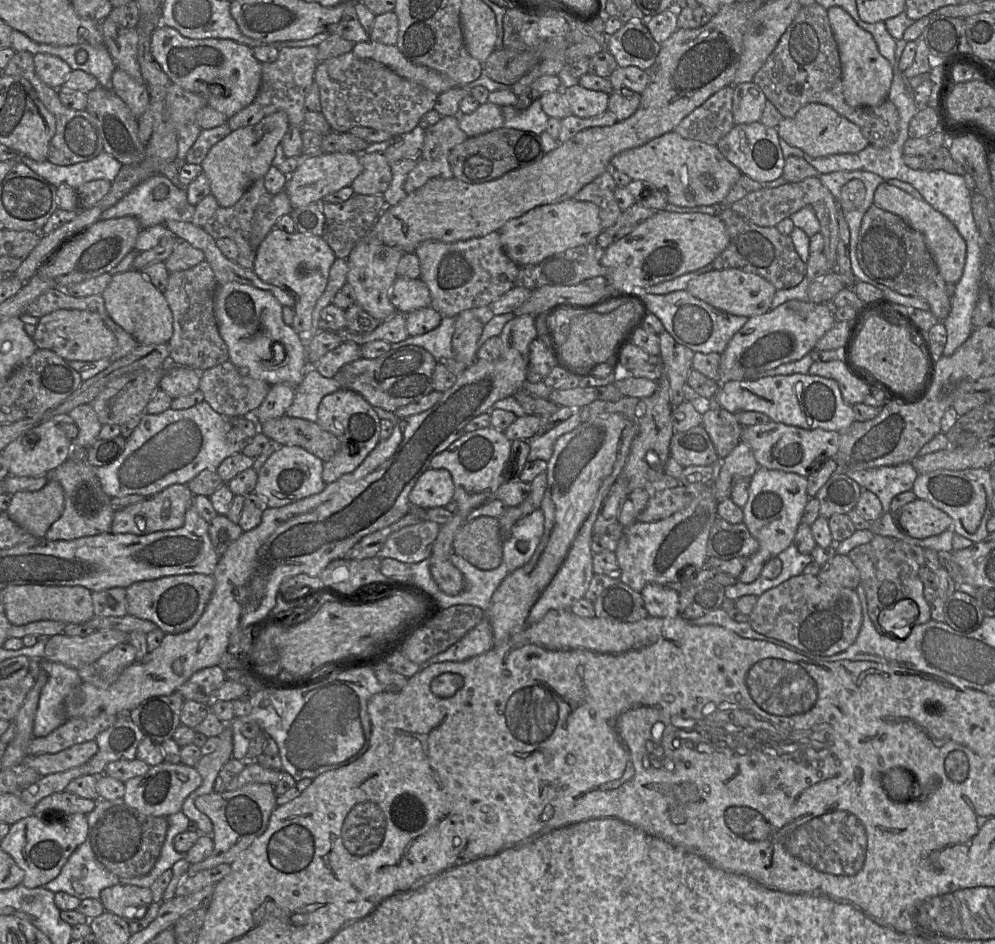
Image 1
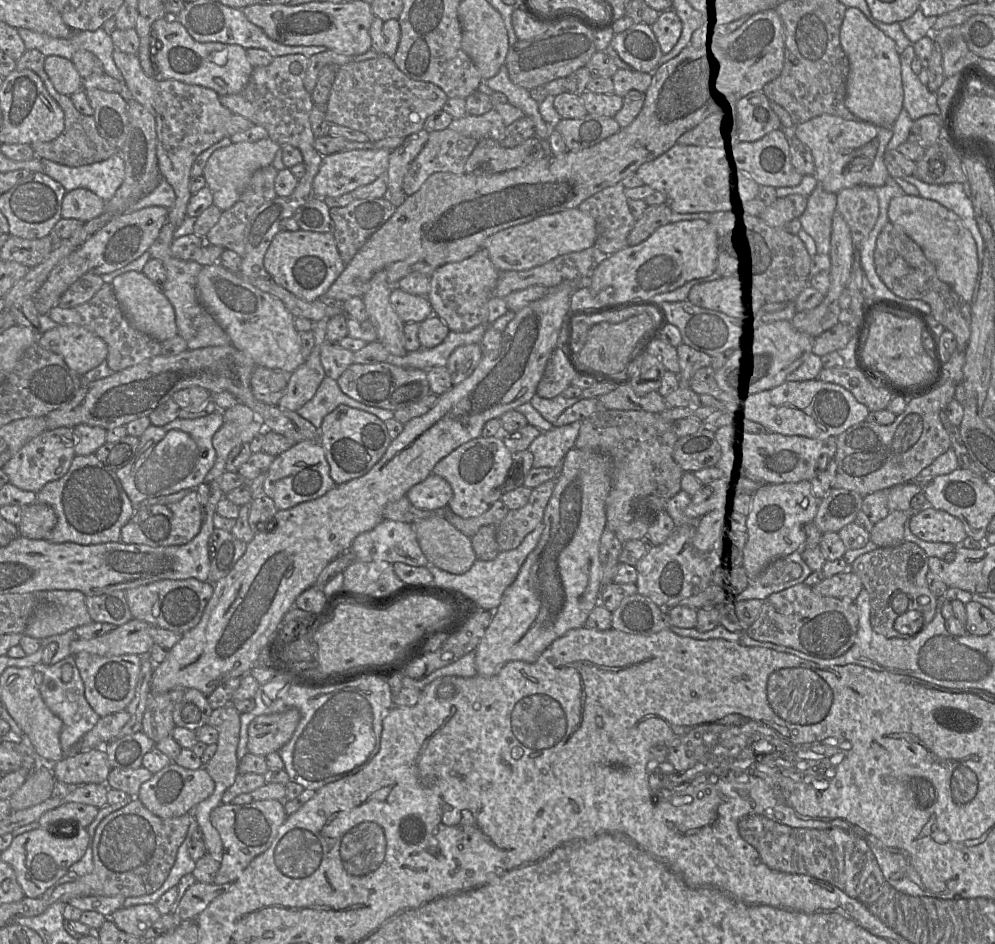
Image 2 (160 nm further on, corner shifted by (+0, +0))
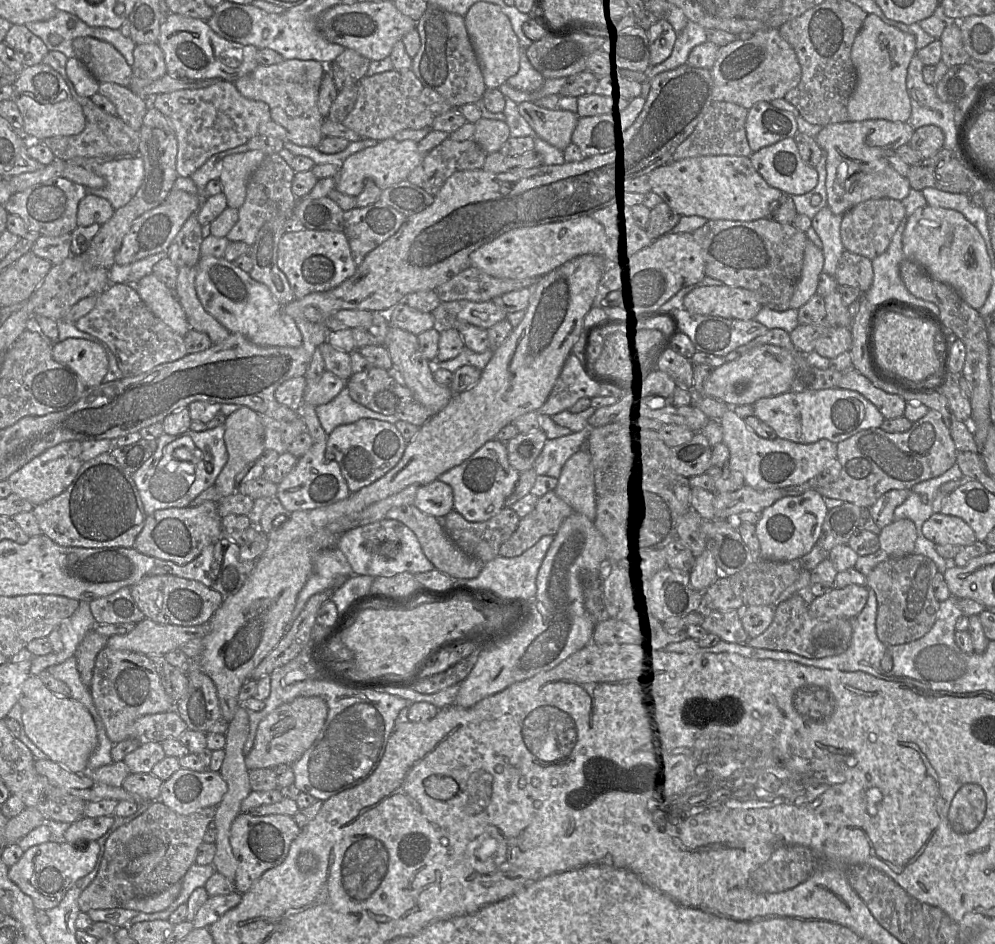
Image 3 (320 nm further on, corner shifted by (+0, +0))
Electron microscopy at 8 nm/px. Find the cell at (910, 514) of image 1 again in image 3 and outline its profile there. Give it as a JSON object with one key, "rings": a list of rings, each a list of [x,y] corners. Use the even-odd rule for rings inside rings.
{"rings":[[[933,513],[922,525],[922,533],[935,545],[969,546],[977,539],[971,527],[961,518]]]}

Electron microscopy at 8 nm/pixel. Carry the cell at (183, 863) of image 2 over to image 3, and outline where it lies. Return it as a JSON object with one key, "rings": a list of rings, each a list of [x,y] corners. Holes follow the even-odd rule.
{"rings":[[[192,864],[181,880],[182,888],[179,896],[165,910],[153,913],[136,911],[136,916],[129,920],[129,926],[144,920],[168,920],[170,915],[182,904],[187,904],[193,891],[204,887],[207,880],[215,873],[213,864]]]}

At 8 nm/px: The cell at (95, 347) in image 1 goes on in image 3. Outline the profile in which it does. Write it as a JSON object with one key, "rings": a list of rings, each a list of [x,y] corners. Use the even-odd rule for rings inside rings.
{"rings":[[[68,338],[54,342],[51,354],[55,362],[70,367],[90,387],[103,383],[109,365],[106,348],[101,342]]]}

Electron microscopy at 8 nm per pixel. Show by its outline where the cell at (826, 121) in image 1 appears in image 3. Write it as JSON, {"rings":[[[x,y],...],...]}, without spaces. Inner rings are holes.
{"rings":[[[864,120],[824,126],[814,138],[826,154],[827,205],[836,215],[843,215],[855,205],[871,200],[889,198],[903,200],[911,187],[906,177],[898,174],[886,161],[889,153],[908,144],[914,129],[907,122]]]}

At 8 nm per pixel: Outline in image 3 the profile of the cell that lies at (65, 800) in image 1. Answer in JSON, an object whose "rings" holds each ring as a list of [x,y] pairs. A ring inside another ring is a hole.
{"rings":[[[114,816],[88,817],[69,825],[64,834],[64,840],[75,846],[84,846],[89,841],[97,841],[114,824]]]}

